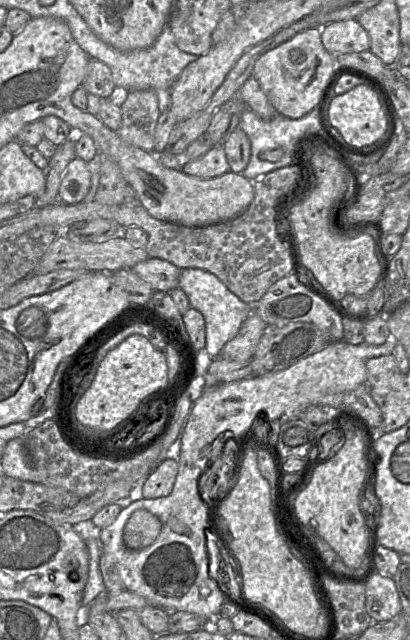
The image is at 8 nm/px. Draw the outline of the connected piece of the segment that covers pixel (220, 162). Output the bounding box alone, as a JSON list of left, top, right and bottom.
[182,145,230,179]

